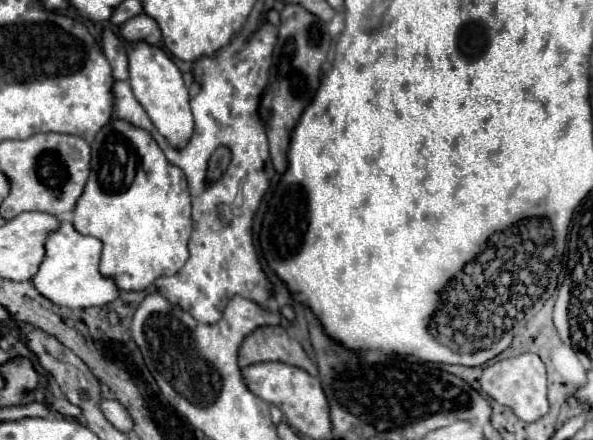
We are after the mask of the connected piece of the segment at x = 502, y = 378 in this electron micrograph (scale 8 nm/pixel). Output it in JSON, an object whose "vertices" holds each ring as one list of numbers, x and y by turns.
{"vertices":[[521,353,517,357,501,359,489,365,481,377,481,389,491,395,497,403,509,407,521,421,533,423,547,415,549,401,547,401,547,369,539,355,535,353]]}

